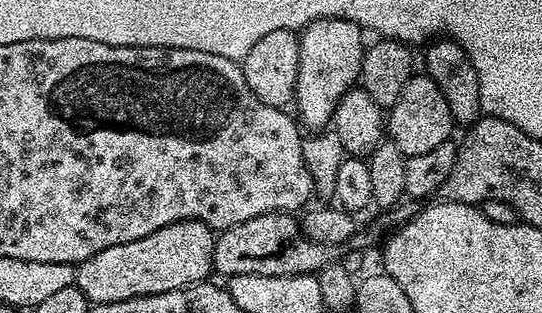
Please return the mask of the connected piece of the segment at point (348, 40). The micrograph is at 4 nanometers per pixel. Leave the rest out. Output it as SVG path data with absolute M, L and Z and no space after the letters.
M319 18L303 27L299 35L298 84L294 107L299 121L305 127L308 125L309 131L323 131L331 123L338 100L342 100L344 93L357 85L366 49L364 38L365 31L345 18Z

